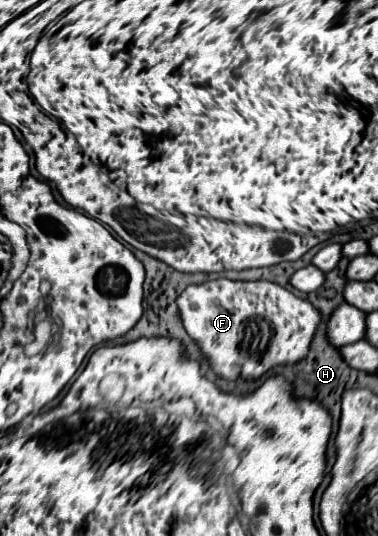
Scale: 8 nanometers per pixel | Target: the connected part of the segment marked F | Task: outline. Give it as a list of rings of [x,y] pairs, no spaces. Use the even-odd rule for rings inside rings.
[[[219,278],[199,286],[189,286],[177,298],[177,306],[187,334],[199,344],[211,370],[227,380],[239,376],[251,380],[275,366],[299,362],[307,356],[309,340],[321,322],[319,312],[307,300],[301,300],[283,286],[265,280],[233,282]]]

